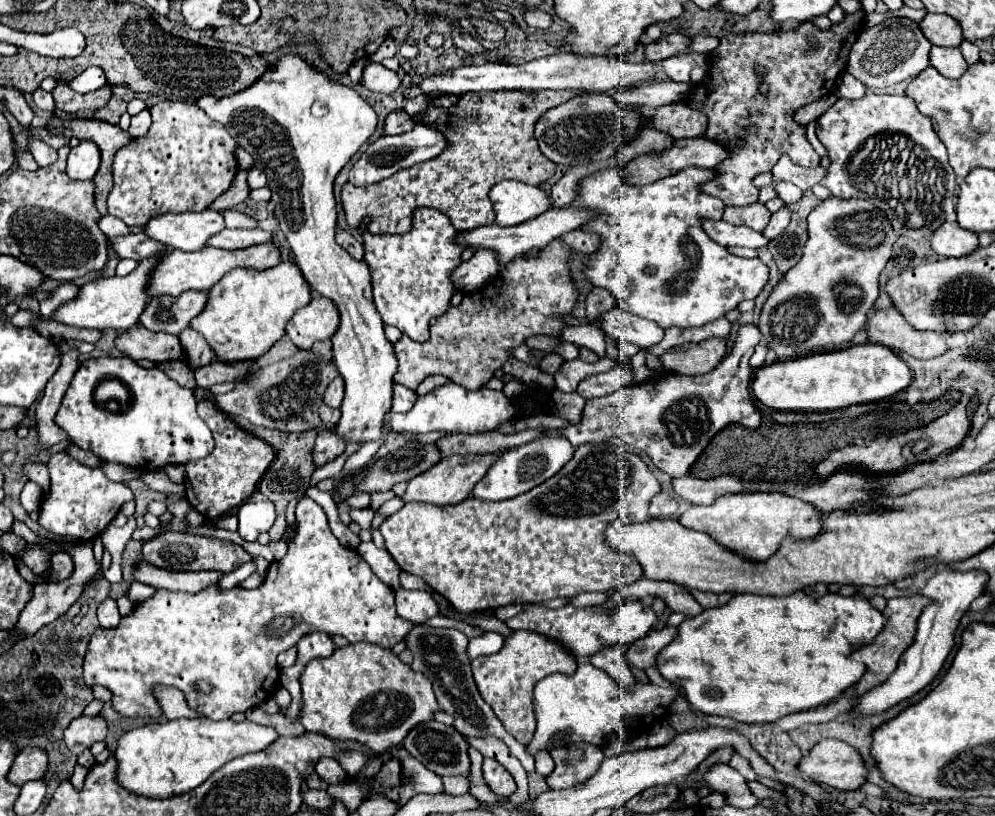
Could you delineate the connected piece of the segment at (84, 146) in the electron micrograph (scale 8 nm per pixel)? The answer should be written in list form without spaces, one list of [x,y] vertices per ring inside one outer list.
[[[81,141],[77,147],[71,147],[67,159],[67,175],[71,179],[93,179],[99,169],[99,147],[93,141]]]

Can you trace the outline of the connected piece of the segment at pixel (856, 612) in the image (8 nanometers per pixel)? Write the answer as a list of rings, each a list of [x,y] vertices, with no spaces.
[[[803,591],[787,597],[737,593],[729,603],[685,619],[677,627],[679,633],[675,641],[659,651],[655,667],[667,681],[683,689],[685,699],[695,711],[741,723],[771,723],[803,709],[815,709],[855,685],[865,673],[865,665],[851,661],[849,653],[871,643],[883,625],[883,613],[873,609],[869,601],[859,595],[843,597],[827,593],[825,597],[813,599]]]

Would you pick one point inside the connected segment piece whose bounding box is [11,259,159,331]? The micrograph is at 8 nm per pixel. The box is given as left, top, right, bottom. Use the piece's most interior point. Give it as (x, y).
(115, 303)

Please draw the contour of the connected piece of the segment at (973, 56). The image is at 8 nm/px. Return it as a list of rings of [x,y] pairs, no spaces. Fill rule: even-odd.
[[[963,41],[963,43],[959,45],[959,49],[961,49],[961,53],[963,53],[963,57],[965,57],[965,61],[967,61],[969,65],[975,65],[975,63],[979,61],[979,47],[977,47],[975,43]]]

